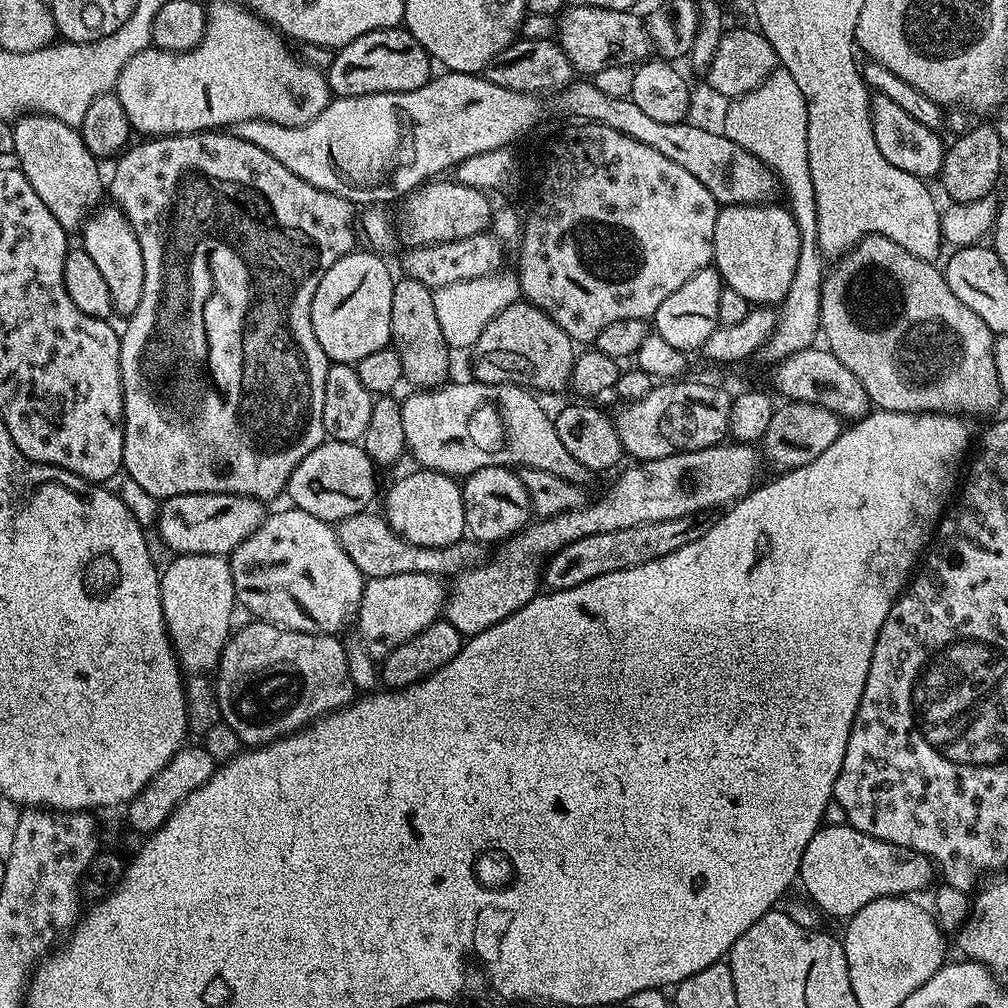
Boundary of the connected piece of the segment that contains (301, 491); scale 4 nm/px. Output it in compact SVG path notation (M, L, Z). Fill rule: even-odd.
M328 438L298 464L294 474L290 474L286 496L292 499L289 501L295 507L306 510L306 514L314 514L314 518L339 522L373 507L376 472L377 465L372 463L359 443L351 444Z

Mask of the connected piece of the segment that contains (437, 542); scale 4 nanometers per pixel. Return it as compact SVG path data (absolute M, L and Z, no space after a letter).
M415 471L402 477L389 490L388 502L382 509L388 525L402 538L406 538L406 542L414 542L418 546L441 548L465 539L461 485L445 472Z

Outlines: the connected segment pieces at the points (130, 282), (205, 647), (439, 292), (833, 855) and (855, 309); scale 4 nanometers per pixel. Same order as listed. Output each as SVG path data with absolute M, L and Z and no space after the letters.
M115 206L101 207L99 211L88 217L83 225L84 241L82 247L90 258L94 258L94 266L98 266L102 278L106 278L106 286L110 286L112 306L124 318L138 310L138 302L142 302L142 286L144 285L144 267L142 266L142 246L130 226L124 213Z
M210 554L177 555L160 574L160 597L168 636L176 651L181 669L188 672L208 672L220 663L220 656L234 631L232 611L237 611L236 587L232 565L223 556Z
M500 275L470 278L433 291L434 311L438 313L438 326L442 326L442 338L446 338L449 349L471 349L472 345L478 342L482 330L486 330L486 326L490 326L490 322L498 314L502 314L502 310L506 310L506 306L517 303L521 299L519 279L515 275Z
M824 824L806 842L800 863L799 883L808 891L807 899L825 916L851 918L875 900L887 896L897 898L919 894L929 887L934 865L928 857L890 842L882 842L870 834L862 834L851 824Z
M873 234L861 237L860 241L849 252L845 252L833 264L836 265L833 268L831 265L825 271L823 280L818 285L822 340L824 336L825 341L823 340L823 343L828 351L834 354L834 358L838 358L838 362L842 362L842 366L846 366L846 370L850 370L856 375L858 382L862 382L869 401L879 411L968 414L964 412L970 411L971 408L977 408L980 412L992 412L999 406L1002 402L1002 395L999 374L995 366L994 333L986 326L986 322L982 322L982 318L978 318L978 314L974 314L974 310L970 310L970 306L966 306L966 302L960 301L954 295L954 290L950 290L943 271L939 267L935 268L937 265L933 261L918 258L914 254L910 254L910 250L905 245L894 242L885 236Z

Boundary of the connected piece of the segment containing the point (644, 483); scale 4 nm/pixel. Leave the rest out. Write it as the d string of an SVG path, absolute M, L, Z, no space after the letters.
M725 442L637 463L637 468L628 468L617 478L608 496L557 516L537 519L503 545L504 553L497 560L489 559L477 568L459 573L446 601L448 623L459 630L461 637L471 638L510 618L510 614L522 610L541 591L542 576L536 560L543 561L578 538L610 534L610 530L630 530L630 526L650 522L666 522L666 518L700 516L711 508L720 510L731 505L757 487L761 479L760 460L762 464L762 452L756 444Z

